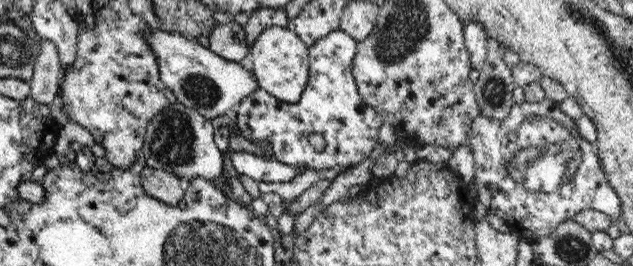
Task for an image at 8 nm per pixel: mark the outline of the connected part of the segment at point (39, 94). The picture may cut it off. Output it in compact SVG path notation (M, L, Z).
M42 39L39 55L34 60L32 78L30 78L30 96L36 101L48 105L54 102L58 93L58 84L62 79L62 67L58 49L52 41Z

